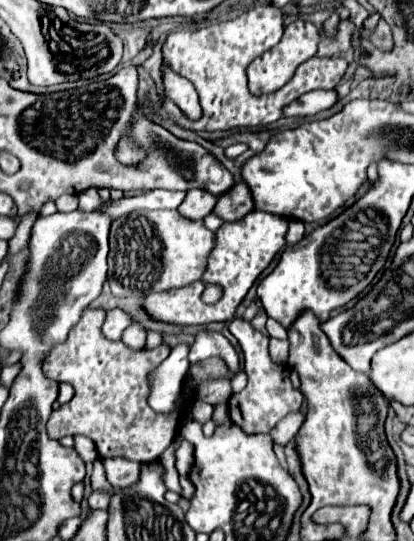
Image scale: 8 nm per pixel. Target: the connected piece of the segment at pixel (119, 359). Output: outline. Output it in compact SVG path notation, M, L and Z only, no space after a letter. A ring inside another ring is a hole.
M86 308L82 318L76 322L76 326L68 332L66 342L56 344L42 362L42 372L56 380L56 382L68 382L74 386L74 398L68 404L62 404L60 410L52 412L48 420L48 436L54 440L60 440L64 436L86 436L90 438L100 458L126 458L132 462L148 464L160 460L164 450L174 442L176 438L176 426L180 424L180 414L158 414L148 406L148 392L150 392L150 372L154 372L170 354L170 348L166 344L160 344L154 350L128 350L122 342L108 342L100 334L100 326L104 324L106 312L104 310L92 310Z

